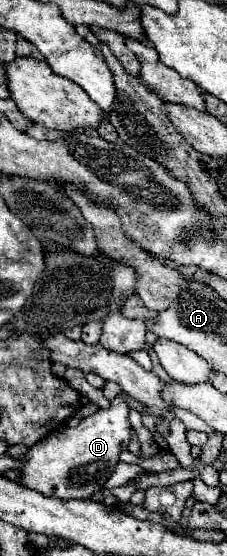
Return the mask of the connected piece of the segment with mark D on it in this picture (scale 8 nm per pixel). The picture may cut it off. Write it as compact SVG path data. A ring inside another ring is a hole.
M122 395L110 401L108 409L84 417L76 427L48 435L32 445L26 453L26 465L22 465L22 485L42 495L60 499L88 499L94 491L102 489L120 461L120 453L128 449L132 427L128 421L128 403Z

